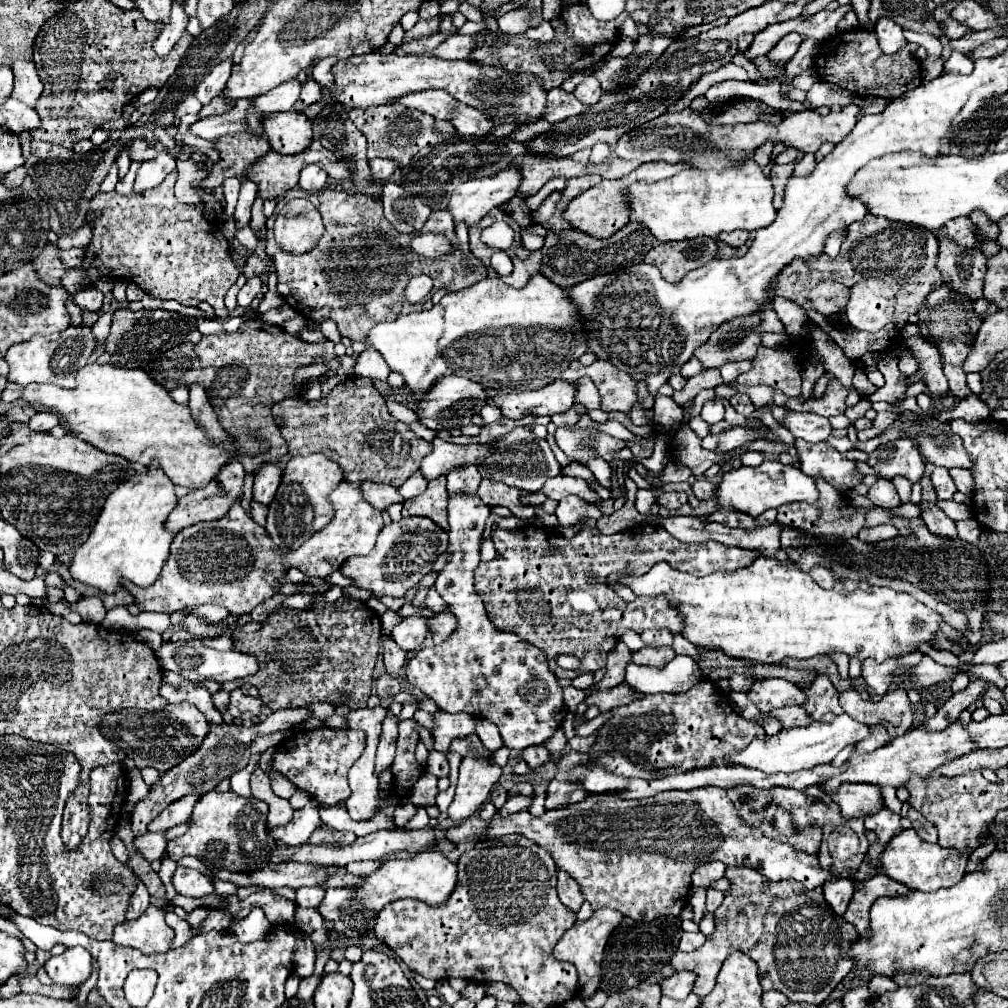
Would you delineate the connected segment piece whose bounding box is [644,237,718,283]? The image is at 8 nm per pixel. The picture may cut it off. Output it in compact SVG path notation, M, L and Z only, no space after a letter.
M696 237L678 243L660 243L658 247L648 251L644 261L656 265L670 283L678 283L678 279L682 279L688 271L698 269L708 261L716 259L716 253L716 239Z

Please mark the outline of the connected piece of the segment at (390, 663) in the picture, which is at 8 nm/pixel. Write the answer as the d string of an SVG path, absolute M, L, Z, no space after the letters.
M392 639L382 641L382 657L388 673L396 673L406 665L406 653Z

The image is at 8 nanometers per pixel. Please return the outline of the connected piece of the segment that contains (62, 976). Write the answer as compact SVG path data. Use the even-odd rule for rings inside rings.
M72 947L44 963L46 975L58 985L82 985L92 971L92 955L84 947Z

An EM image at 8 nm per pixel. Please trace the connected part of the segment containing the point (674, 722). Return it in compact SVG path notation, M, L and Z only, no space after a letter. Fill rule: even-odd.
M700 681L690 691L680 695L664 695L664 699L666 699L666 711L664 709L654 711L654 695L644 697L644 701L638 699L626 707L616 707L614 717L608 719L598 729L596 743L588 753L570 751L566 757L558 761L556 777L548 785L544 807L560 809L588 797L582 785L566 781L568 771L578 763L594 761L596 765L604 767L614 775L654 779L660 775L664 777L664 775L684 773L694 767L706 767L710 763L720 761L722 755L732 749L736 751L746 749L754 737L766 737L756 723L750 723L744 717L740 717L730 707L728 701L726 707L718 705L722 697L712 685L712 681ZM652 713L660 713L660 715L652 715Z

